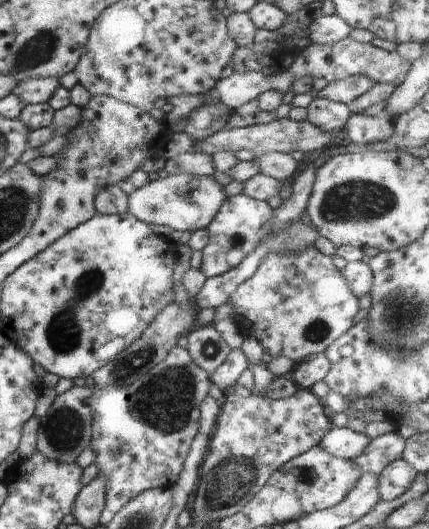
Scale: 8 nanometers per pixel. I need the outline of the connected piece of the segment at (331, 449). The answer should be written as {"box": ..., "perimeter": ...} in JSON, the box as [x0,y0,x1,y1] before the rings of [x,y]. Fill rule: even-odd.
{"box":[321,426,371,460],"perimeter":[[[333,426],[325,435],[321,445],[330,455],[351,460],[359,457],[369,443],[371,443],[369,437],[363,433],[357,433],[345,427]]]}

